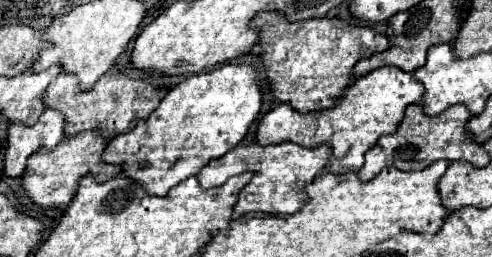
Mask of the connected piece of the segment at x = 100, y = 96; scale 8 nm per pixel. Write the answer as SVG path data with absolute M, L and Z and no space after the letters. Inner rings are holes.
M112 67L104 73L90 91L80 89L80 81L76 73L60 73L52 85L48 85L48 93L44 97L46 107L60 109L66 117L66 135L76 135L86 129L100 129L106 139L112 135L126 133L138 119L146 119L152 109L160 103L160 91L146 79L132 79Z

